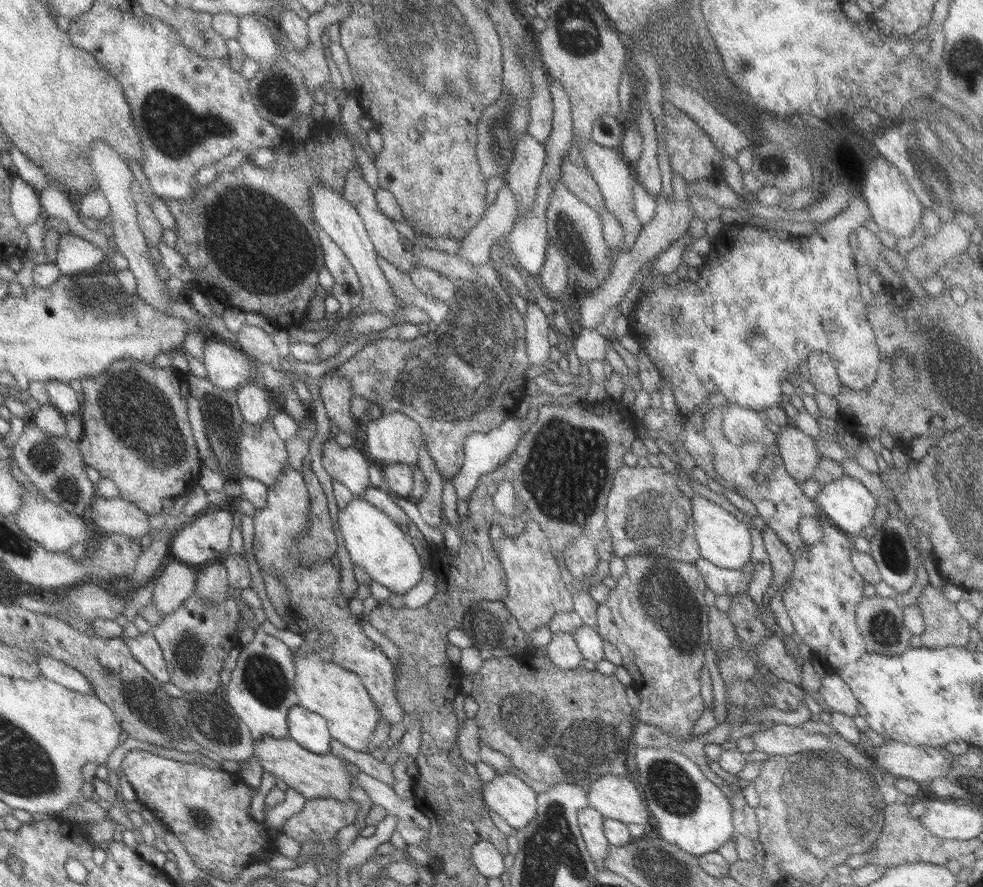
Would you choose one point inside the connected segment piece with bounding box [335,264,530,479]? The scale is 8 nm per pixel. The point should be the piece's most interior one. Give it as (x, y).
(467, 376)

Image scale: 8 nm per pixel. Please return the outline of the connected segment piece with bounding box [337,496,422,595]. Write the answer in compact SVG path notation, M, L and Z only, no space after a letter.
M353 496L343 509L338 509L337 528L351 565L361 568L371 581L385 586L389 592L405 594L421 579L421 562L411 546L411 540L391 518L367 501Z

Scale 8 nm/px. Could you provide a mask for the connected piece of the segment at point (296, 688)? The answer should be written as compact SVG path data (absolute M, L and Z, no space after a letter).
M298 648L293 650L293 668L293 692L299 700L297 706L322 716L331 739L346 748L366 753L368 739L379 715L358 676L331 661L322 660L316 651L301 654Z

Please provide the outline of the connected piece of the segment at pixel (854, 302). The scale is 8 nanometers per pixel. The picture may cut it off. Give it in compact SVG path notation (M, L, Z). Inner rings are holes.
M858 194L854 195L847 208L839 214L818 224L815 231L809 236L792 236L785 241L781 241L775 232L771 230L764 231L758 226L747 225L746 223L737 223L735 220L725 223L718 232L711 238L708 251L703 255L704 263L699 268L699 279L696 282L689 279L680 280L675 286L669 286L665 283L664 276L655 276L652 278L652 286L648 290L639 294L635 303L635 308L626 318L628 335L637 341L642 351L652 362L655 368L659 370L662 380L667 380L671 386L677 411L681 416L689 416L696 412L703 400L707 400L711 395L721 395L728 403L736 404L740 408L763 413L767 408L777 407L781 400L780 382L787 380L789 373L799 374L799 365L805 364L806 357L813 353L822 353L827 356L841 376L845 386L865 388L869 386L877 374L877 362L879 364L878 347L874 340L874 333L870 322L866 318L866 310L860 296L858 278L856 277L856 264L854 263L849 247L849 233L858 231L863 227L866 220L869 220L869 209L867 204ZM675 309L679 312L679 320L671 322L670 310Z

